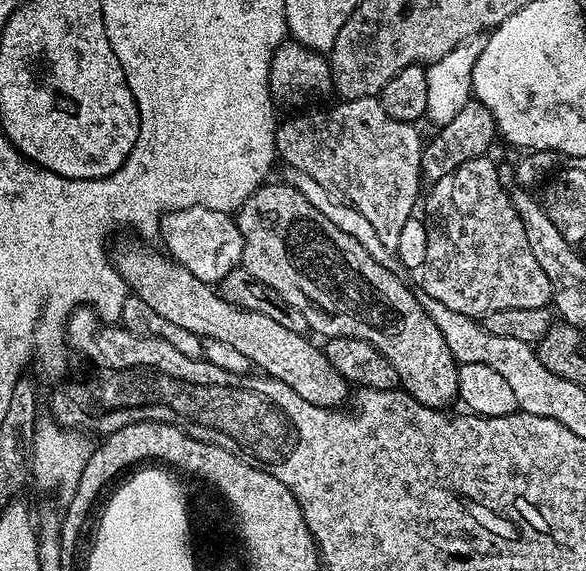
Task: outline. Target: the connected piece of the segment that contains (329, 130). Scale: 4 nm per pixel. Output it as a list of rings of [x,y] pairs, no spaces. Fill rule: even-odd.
[[[375,96],[341,100],[334,108],[322,112],[309,111],[290,115],[293,116],[290,120],[282,119],[278,123],[277,156],[285,159],[288,167],[311,174],[319,186],[353,205],[371,222],[375,234],[379,234],[379,242],[396,250],[403,226],[415,216],[413,207],[416,204],[418,207],[422,195],[423,139],[416,127],[391,118]]]

